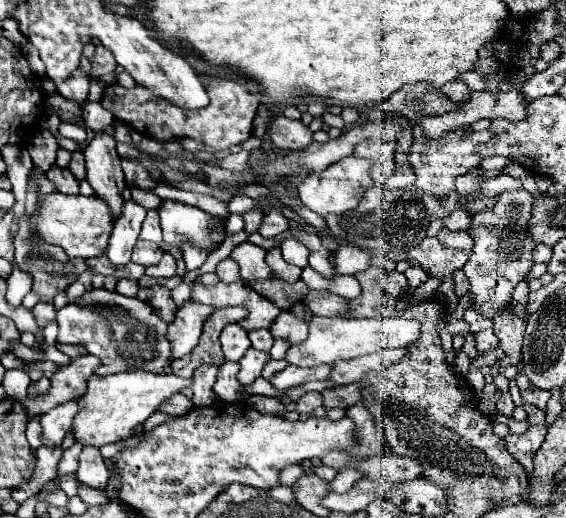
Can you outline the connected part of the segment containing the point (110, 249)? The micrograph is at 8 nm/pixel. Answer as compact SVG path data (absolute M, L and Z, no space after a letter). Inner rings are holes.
M132 199L124 201L122 217L114 223L114 231L112 231L112 237L110 237L108 247L106 247L106 255L108 255L112 265L130 263L132 247L138 241L140 225L142 225L144 217L146 217L146 209L144 207L140 207Z

